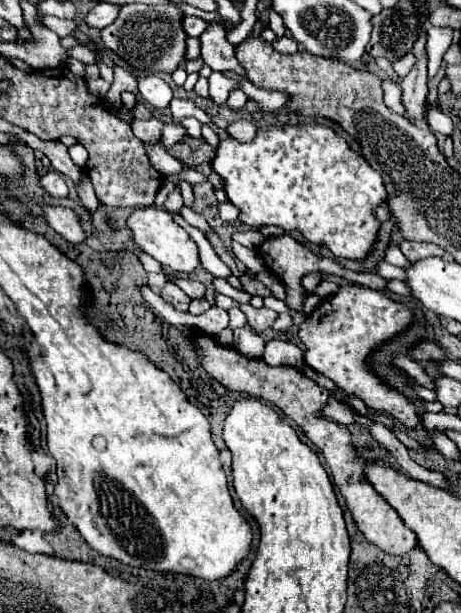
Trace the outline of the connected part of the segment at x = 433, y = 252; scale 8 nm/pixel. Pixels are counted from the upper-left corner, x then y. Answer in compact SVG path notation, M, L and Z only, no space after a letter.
M401 240L399 244L399 250L405 254L407 260L415 262L415 260L421 260L421 258L427 258L427 256L445 256L445 250L435 246L435 244L429 244L429 242L411 242L411 240Z

